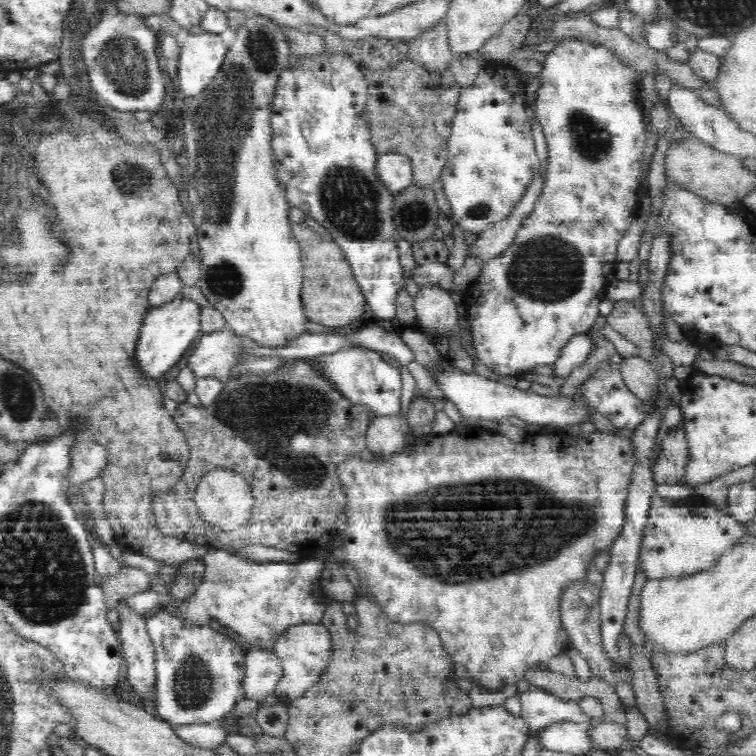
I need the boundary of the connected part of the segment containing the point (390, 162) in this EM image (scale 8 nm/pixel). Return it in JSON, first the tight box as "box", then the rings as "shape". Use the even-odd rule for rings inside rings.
{"box":[376,154,414,193],"shape":[[[379,154],[376,171],[379,178],[394,193],[407,189],[414,182],[411,159],[404,154]]]}

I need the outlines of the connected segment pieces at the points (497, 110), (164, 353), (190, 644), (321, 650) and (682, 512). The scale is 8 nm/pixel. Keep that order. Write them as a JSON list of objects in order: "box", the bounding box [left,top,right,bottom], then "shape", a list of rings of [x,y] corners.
[{"box":[440,64,540,235],"shape":[[[494,64],[488,66],[488,70],[483,69],[472,86],[459,89],[460,94],[457,102],[458,110],[456,111],[455,117],[452,119],[451,136],[448,137],[447,140],[448,160],[445,163],[444,170],[442,170],[440,180],[442,181],[446,197],[450,202],[453,220],[460,225],[460,228],[468,230],[468,232],[476,232],[476,235],[480,234],[480,232],[484,232],[486,228],[490,228],[490,225],[494,224],[494,222],[505,219],[522,201],[524,193],[527,192],[528,185],[531,184],[531,180],[536,175],[540,175],[540,158],[536,156],[536,148],[534,147],[534,139],[532,138],[532,125],[529,117],[526,115],[526,111],[524,111],[526,102],[524,98],[522,98],[520,90],[522,90],[520,72],[511,67],[508,69],[496,70]]]},{"box":[136,294,202,382],"shape":[[[181,294],[176,295],[169,302],[149,308],[140,334],[140,358],[136,358],[146,382],[158,381],[170,368],[178,364],[180,358],[188,352],[188,348],[194,346],[198,332],[201,330],[200,309],[202,308],[197,302],[186,300]]]},{"box":[148,612,246,726],"shape":[[[164,612],[160,618],[160,630],[152,630],[156,624],[148,622],[150,640],[155,650],[156,688],[153,702],[148,704],[152,713],[172,726],[196,722],[214,722],[228,716],[242,698],[246,678],[244,652],[234,648],[234,640],[228,634],[214,632],[210,624],[188,623],[179,616]]]},{"box":[272,622,332,704],"shape":[[[321,622],[304,623],[287,628],[272,648],[283,666],[283,680],[274,689],[277,702],[287,704],[290,700],[300,698],[308,688],[321,678],[321,672],[328,666],[332,645],[330,631]]]},{"box":[639,494,746,580],"shape":[[[654,494],[639,550],[639,566],[650,580],[693,574],[713,565],[746,530],[745,524],[736,521],[728,510],[706,505],[696,514],[688,514],[686,506],[674,506],[674,502]]]}]

